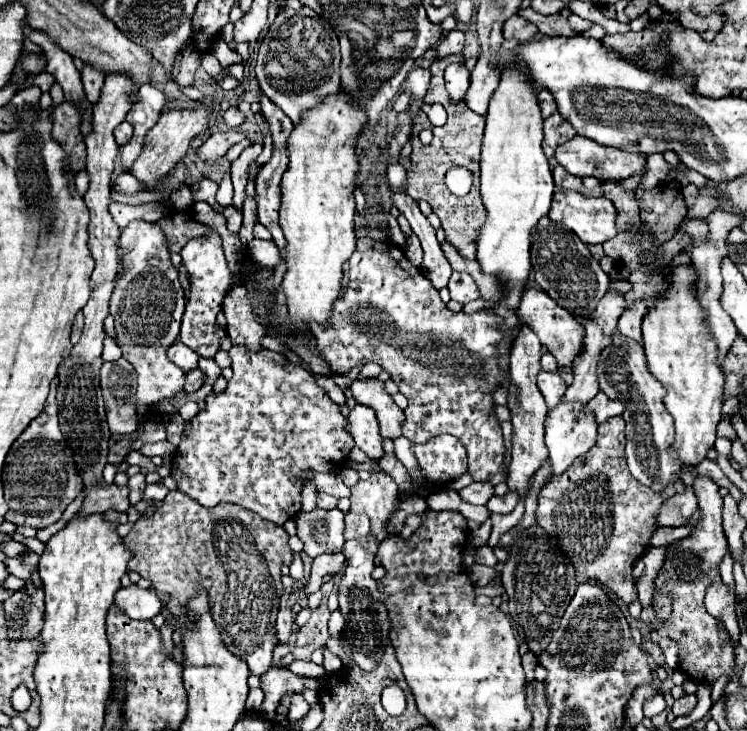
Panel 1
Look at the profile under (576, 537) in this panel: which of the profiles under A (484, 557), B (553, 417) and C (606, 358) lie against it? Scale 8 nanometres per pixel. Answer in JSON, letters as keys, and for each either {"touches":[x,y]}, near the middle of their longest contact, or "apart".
{"A":"apart","B":{"touches":[581,454]},"C":{"touches":[628,467]}}

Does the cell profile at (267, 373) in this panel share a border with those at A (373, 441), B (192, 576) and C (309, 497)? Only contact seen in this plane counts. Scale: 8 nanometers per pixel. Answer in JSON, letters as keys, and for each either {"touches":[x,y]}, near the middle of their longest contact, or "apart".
{"A":{"touches":[348,433]},"B":{"touches":[229,502]},"C":{"touches":[301,494]}}

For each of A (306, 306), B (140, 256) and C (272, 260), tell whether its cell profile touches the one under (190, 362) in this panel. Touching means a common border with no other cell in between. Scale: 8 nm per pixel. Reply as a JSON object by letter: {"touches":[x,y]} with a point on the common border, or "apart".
{"A":"apart","B":{"touches":[172,360]},"C":"apart"}

